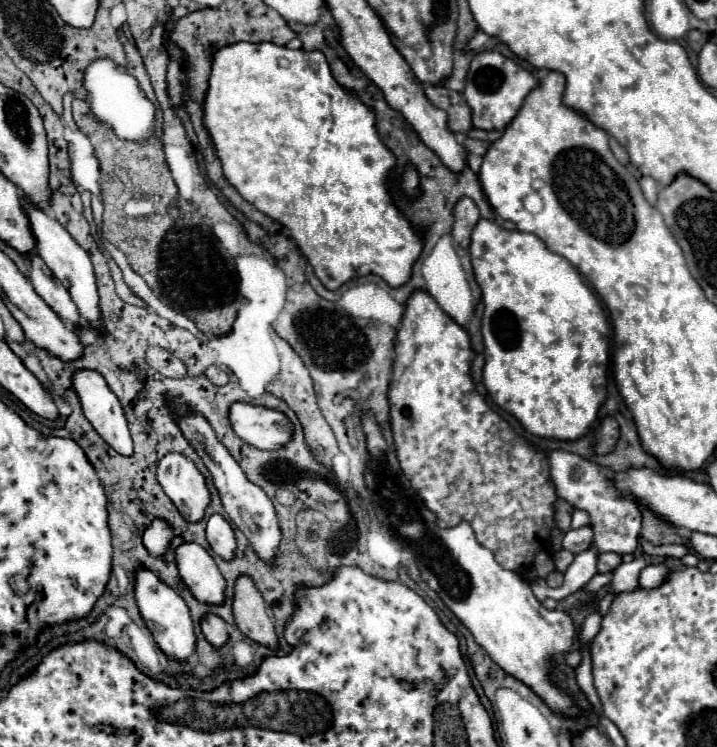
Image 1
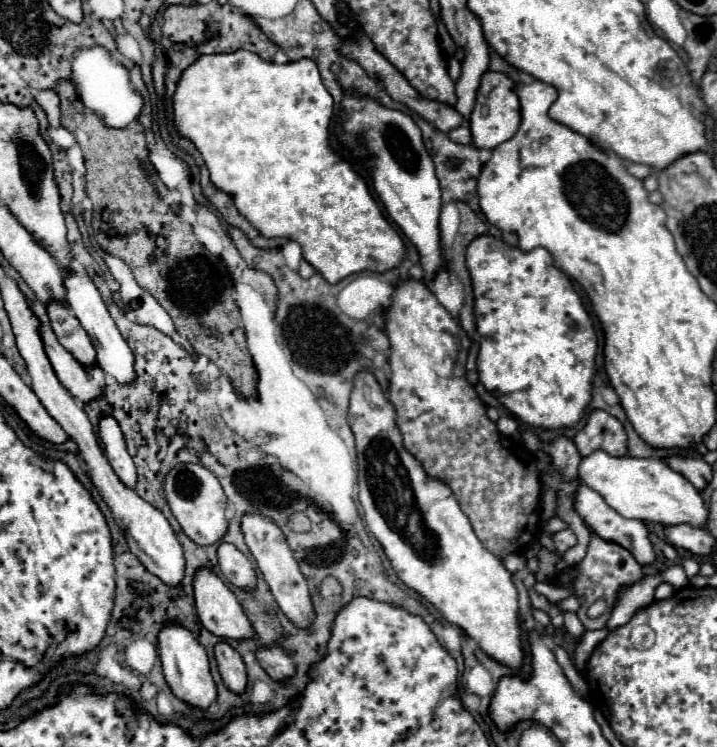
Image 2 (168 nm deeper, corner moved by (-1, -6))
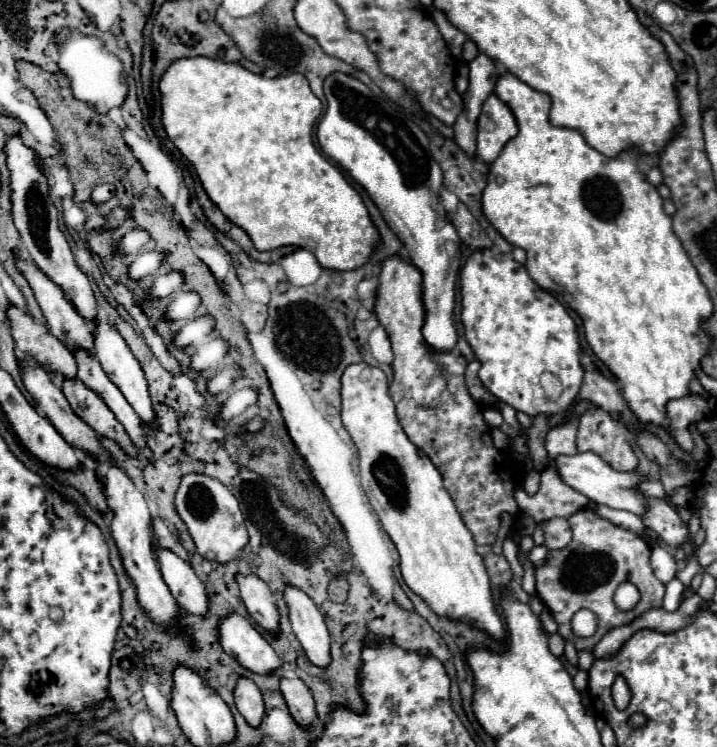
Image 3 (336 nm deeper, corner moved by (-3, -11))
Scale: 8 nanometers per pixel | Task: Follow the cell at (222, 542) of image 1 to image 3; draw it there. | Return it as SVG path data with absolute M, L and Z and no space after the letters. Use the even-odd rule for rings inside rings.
M239 575L241 599L249 615L269 633L279 633L279 611L275 605L275 595L257 575Z

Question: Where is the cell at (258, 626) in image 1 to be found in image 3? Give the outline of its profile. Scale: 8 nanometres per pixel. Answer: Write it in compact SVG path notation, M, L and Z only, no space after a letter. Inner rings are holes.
M281 679L281 693L287 701L289 713L293 715L295 723L303 729L309 729L317 719L315 699L307 685L301 679Z

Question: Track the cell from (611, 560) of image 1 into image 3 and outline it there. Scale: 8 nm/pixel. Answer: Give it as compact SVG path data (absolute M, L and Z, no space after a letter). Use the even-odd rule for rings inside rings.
M581 509L575 515L571 515L569 525L573 531L571 543L563 549L549 549L545 563L535 567L537 595L557 621L559 635L565 641L571 641L577 651L593 651L593 647L603 639L607 631L621 625L629 625L645 611L661 607L665 585L653 575L649 559L651 547L643 537L597 517L591 509ZM623 581L631 581L641 593L641 601L635 605L635 609L627 613L621 613L613 603L613 593ZM579 609L589 609L597 615L599 625L593 637L581 639L573 635L569 623Z

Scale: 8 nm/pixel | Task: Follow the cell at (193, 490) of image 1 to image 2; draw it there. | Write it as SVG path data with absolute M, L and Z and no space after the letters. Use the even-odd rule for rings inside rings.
M177 464L169 470L165 476L165 496L169 502L169 508L177 522L181 524L183 532L197 544L207 546L215 544L227 530L225 520L225 504L227 498L221 490L219 480L201 464Z

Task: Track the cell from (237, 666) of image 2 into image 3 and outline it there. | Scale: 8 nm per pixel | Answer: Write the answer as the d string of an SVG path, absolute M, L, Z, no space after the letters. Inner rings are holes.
M239 679L235 687L235 705L251 727L259 727L265 715L265 701L251 679Z

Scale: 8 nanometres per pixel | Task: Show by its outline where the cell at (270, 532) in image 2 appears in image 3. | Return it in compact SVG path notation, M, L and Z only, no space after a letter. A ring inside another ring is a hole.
M285 587L285 601L289 605L289 619L293 631L303 645L307 659L319 667L327 669L331 665L331 639L325 627L323 615L315 607L315 603L297 587Z

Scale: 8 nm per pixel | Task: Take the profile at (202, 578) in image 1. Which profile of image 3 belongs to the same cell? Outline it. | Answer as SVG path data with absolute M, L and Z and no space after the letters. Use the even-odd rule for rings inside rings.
M227 615L227 619L219 623L219 643L223 643L227 655L257 675L271 675L281 667L281 659L271 645L239 615Z

